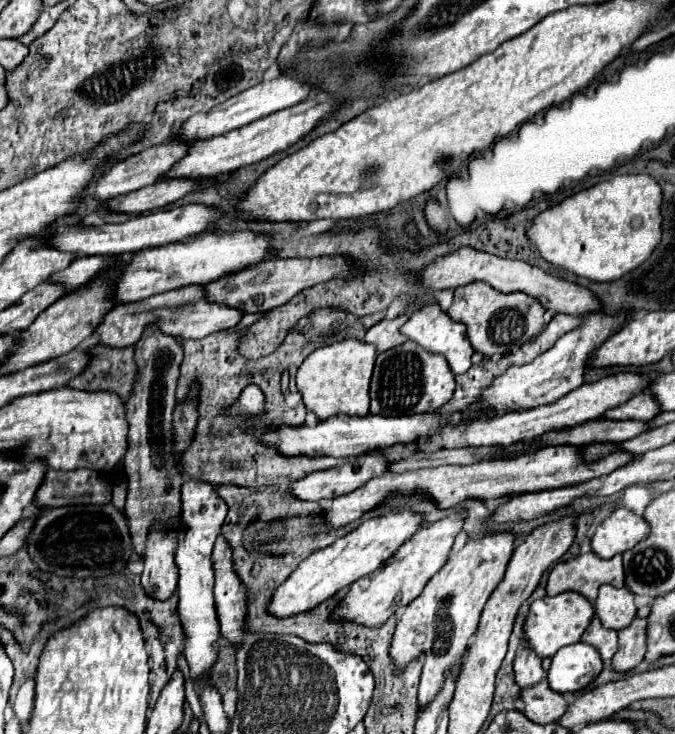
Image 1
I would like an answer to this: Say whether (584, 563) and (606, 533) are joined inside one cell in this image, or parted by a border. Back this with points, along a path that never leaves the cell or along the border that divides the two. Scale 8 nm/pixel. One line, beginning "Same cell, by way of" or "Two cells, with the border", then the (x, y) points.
Two cells, with the border (592, 551), (597, 556), (600, 556), (604, 559), (613, 558), (613, 556), (616, 556), (617, 554), (622, 555)

